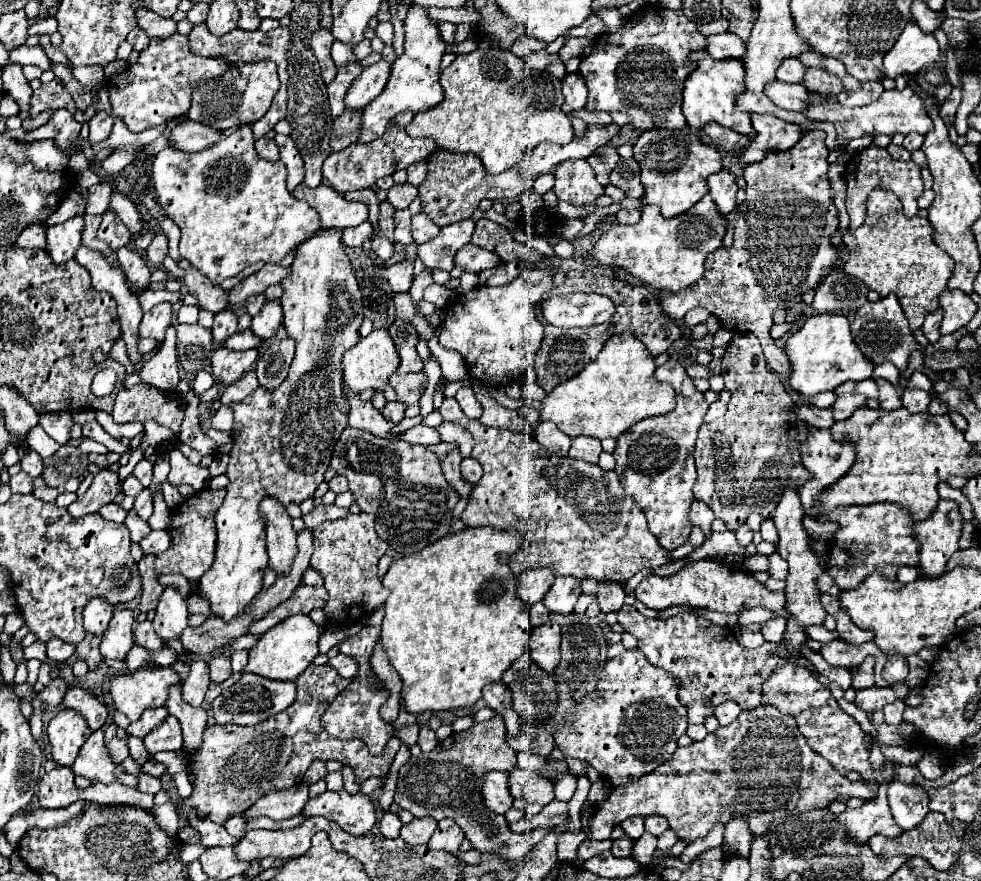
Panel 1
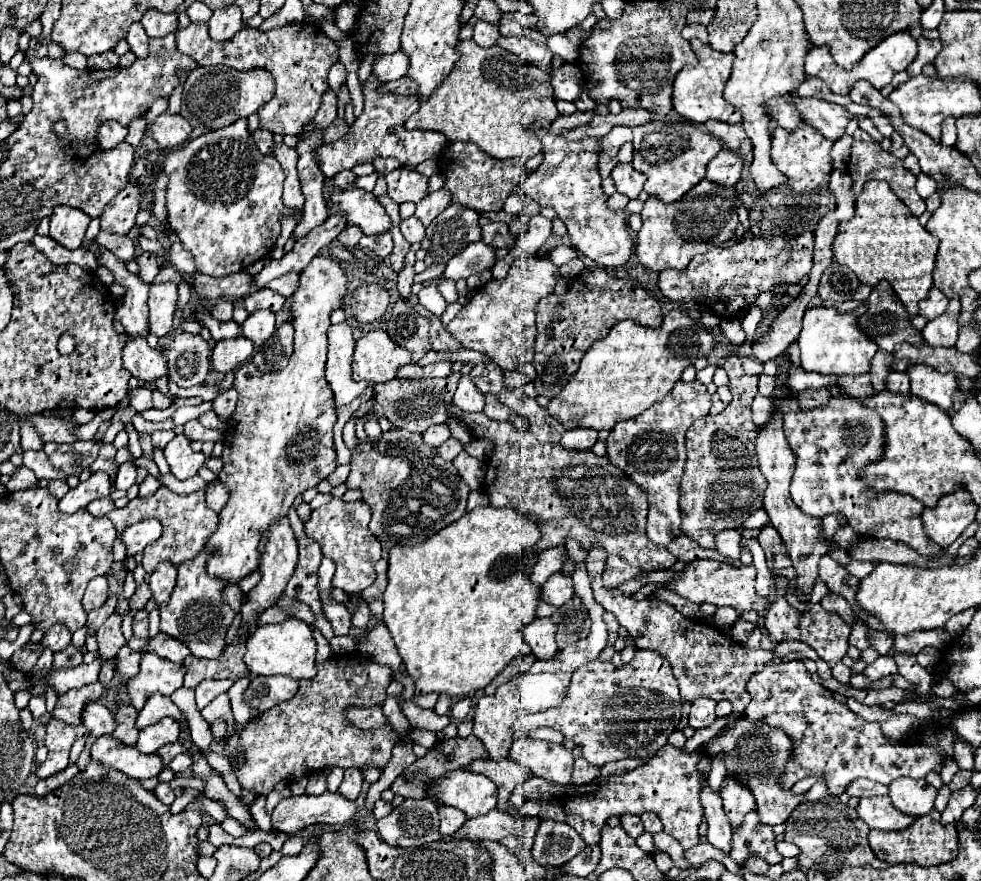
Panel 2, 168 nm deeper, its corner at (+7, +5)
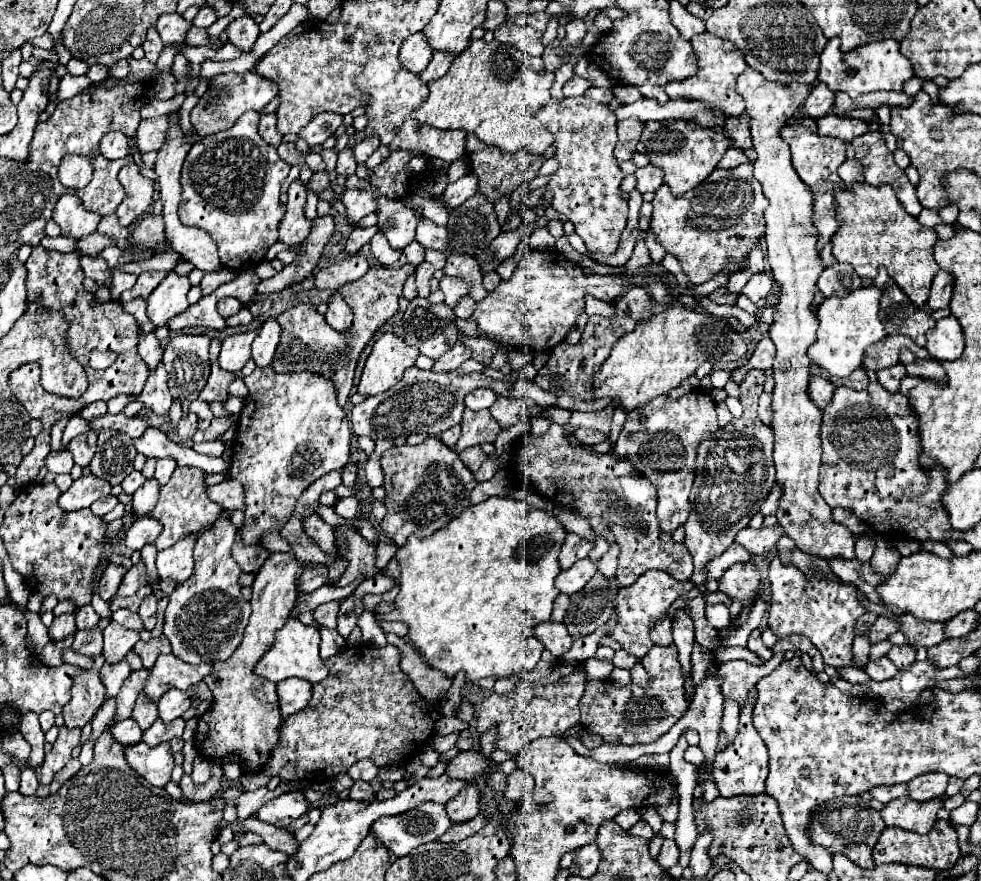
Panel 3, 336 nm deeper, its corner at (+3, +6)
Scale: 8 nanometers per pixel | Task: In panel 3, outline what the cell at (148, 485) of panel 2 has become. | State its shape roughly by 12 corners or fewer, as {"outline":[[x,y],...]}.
{"outline":[[168,459],[156,461],[154,479],[166,485],[174,471]]}

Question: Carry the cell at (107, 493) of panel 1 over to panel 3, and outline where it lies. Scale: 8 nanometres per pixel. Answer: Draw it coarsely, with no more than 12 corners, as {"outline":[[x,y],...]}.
{"outline":[[82,475],[60,495],[60,507],[78,511],[110,493],[110,483]]}

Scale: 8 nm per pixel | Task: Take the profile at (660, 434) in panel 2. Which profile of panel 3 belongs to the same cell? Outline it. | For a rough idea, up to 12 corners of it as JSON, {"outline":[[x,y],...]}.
{"outline":[[706,391],[630,411],[614,455],[658,491],[658,523],[690,515],[696,447],[718,429]]}

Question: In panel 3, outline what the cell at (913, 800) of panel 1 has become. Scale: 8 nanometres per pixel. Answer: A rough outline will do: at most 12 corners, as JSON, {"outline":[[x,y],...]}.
{"outline":[[918,775],[908,783],[914,801],[930,801],[946,791],[948,775]]}

